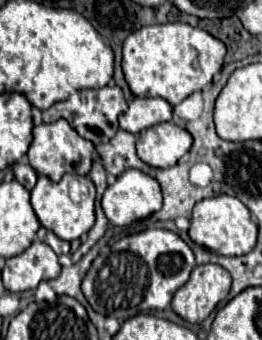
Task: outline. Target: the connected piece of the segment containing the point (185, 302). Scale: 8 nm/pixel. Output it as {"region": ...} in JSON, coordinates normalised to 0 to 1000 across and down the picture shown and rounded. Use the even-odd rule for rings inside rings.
{"region":[[[752,779],[721,826],[660,868],[660,915],[721,944],[767,950],[874,868],[882,809],[836,779]]]}

